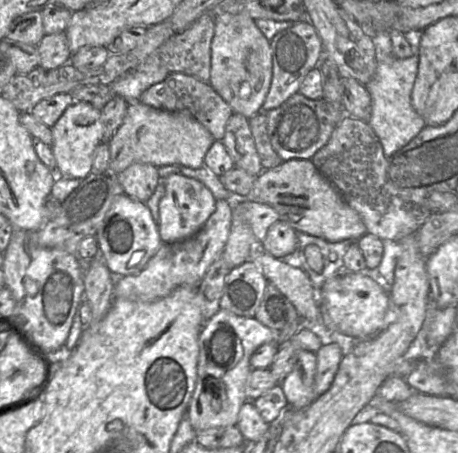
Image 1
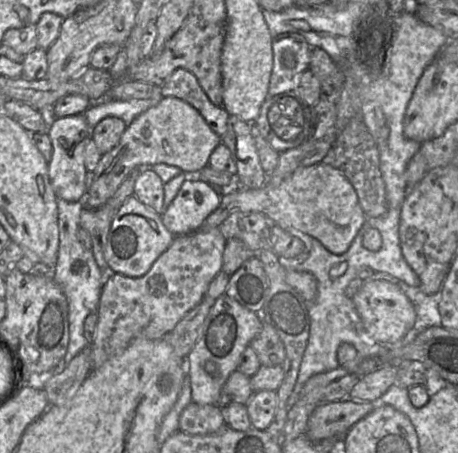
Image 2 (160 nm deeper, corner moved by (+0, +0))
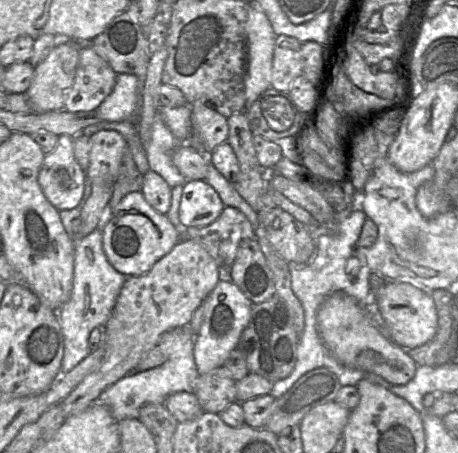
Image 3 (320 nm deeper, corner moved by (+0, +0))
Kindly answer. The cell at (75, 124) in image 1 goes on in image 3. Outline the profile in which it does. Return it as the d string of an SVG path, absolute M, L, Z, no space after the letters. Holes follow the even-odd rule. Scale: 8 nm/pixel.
M60 135L56 148L46 154L38 183L47 200L58 210L77 207L84 192L86 174L75 159L73 137Z

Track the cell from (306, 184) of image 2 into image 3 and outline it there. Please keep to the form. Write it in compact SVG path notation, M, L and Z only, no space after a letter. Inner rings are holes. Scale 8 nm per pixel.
M132 191L125 195L119 204L108 209L101 227L102 247L109 263L120 273L127 276L141 276L147 273L154 264L168 254L182 239L189 239L181 235L166 214L156 211L144 198L141 191Z

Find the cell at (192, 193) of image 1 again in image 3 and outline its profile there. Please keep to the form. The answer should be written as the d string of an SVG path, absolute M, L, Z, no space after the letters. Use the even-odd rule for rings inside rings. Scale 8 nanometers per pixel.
M187 180L179 208L179 218L186 227L204 227L215 221L224 209L224 204L205 180Z

